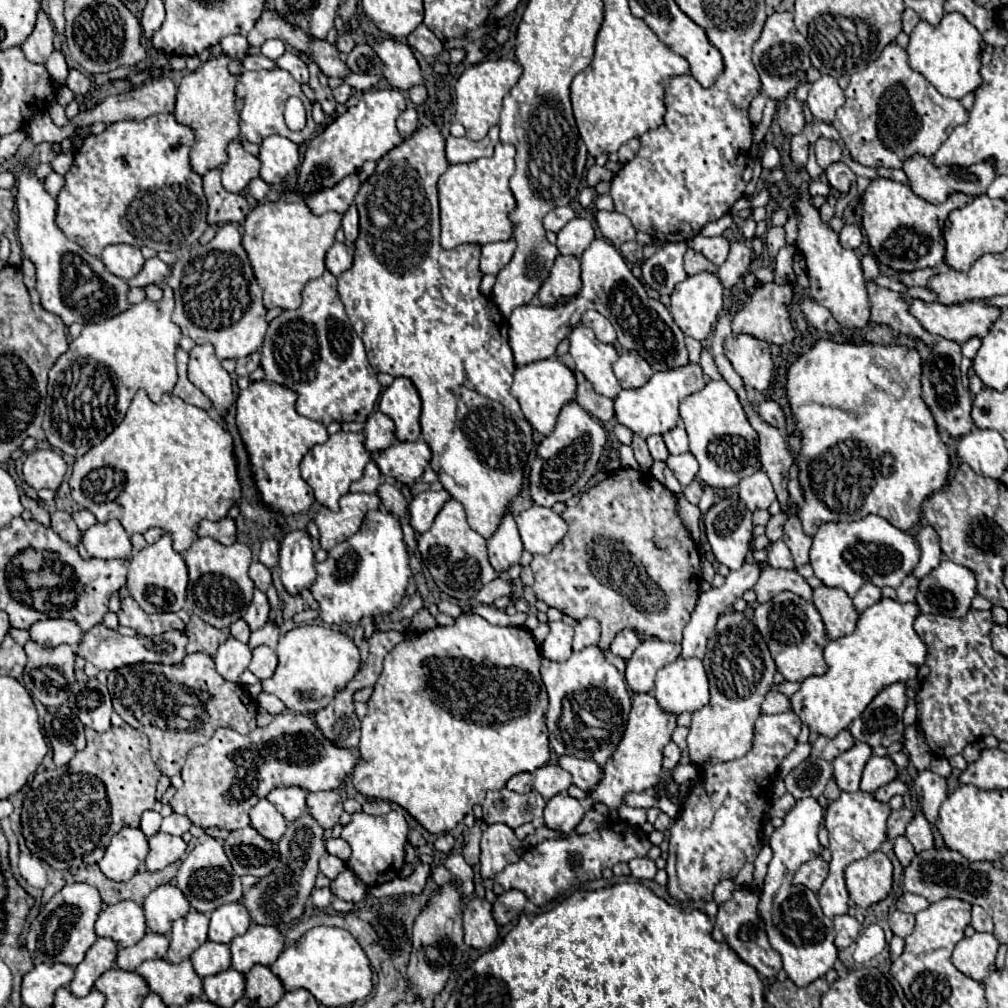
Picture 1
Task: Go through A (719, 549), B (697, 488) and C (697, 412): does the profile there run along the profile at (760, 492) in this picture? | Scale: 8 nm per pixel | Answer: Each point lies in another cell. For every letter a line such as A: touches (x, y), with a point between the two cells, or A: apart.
A: touches (743, 503)
B: apart
C: touches (746, 476)

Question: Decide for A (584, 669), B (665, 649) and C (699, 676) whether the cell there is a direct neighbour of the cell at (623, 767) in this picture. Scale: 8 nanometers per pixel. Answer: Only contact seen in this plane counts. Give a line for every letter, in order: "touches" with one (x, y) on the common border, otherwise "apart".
A: touches (622, 734)
B: touches (643, 692)
C: touches (661, 706)

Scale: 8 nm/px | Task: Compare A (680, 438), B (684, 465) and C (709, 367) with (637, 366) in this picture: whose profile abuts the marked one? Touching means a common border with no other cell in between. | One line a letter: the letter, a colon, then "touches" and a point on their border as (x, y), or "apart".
A: apart
B: apart
C: apart

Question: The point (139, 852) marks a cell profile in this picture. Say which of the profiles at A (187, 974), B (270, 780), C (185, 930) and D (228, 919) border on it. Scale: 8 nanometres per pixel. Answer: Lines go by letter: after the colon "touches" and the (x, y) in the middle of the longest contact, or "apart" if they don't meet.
A: apart
B: apart
C: apart
D: apart

